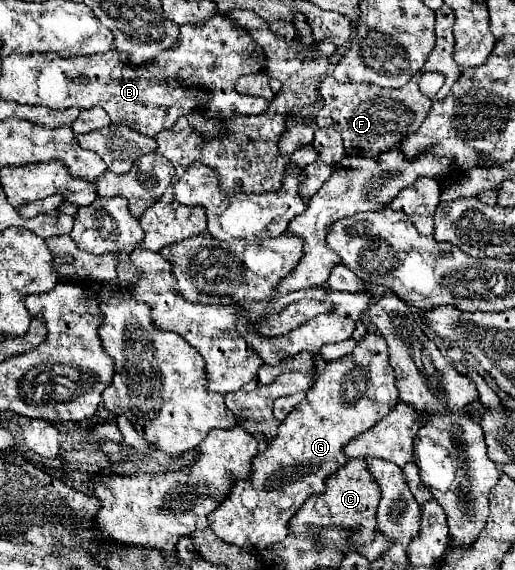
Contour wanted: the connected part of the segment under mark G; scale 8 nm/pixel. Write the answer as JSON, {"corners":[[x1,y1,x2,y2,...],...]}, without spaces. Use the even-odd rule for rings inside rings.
{"corners":[[367,333,353,353,321,367,305,401,281,421,277,437,253,459,251,477,239,479,227,501,209,515,209,529,221,541,253,553,285,539,287,521,311,495,323,493,329,475,347,463,343,447,383,419,397,401,387,343,381,335]]}

